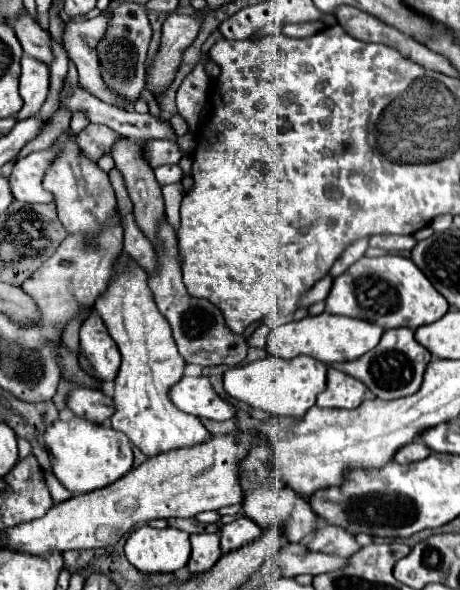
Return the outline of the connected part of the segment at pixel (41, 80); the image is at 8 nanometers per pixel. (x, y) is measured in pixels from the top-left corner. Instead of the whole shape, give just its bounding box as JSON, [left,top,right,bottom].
[16,58,48,120]

